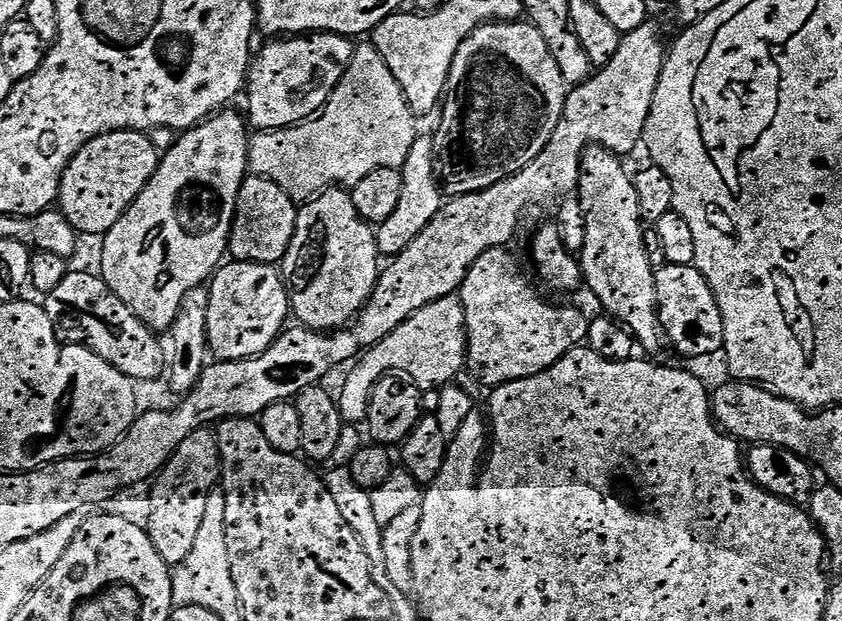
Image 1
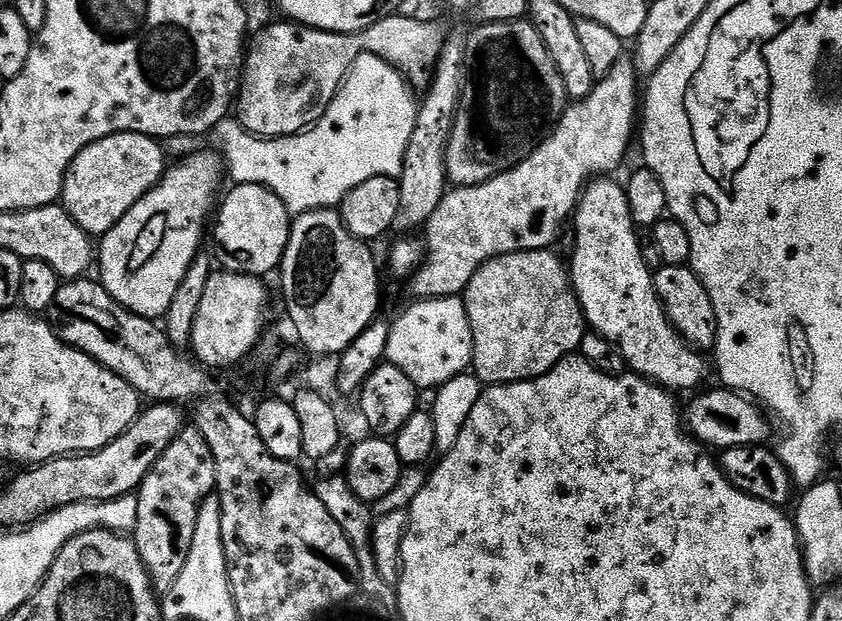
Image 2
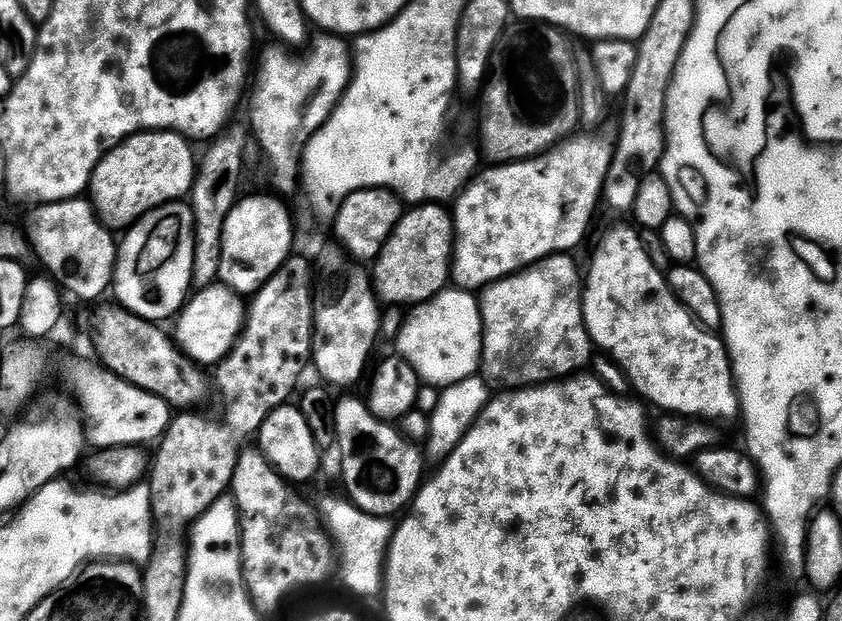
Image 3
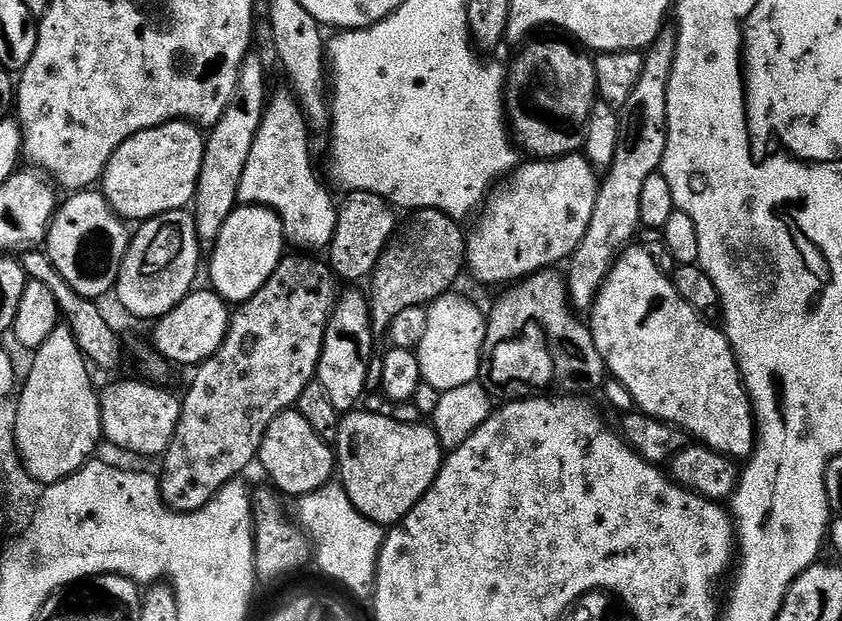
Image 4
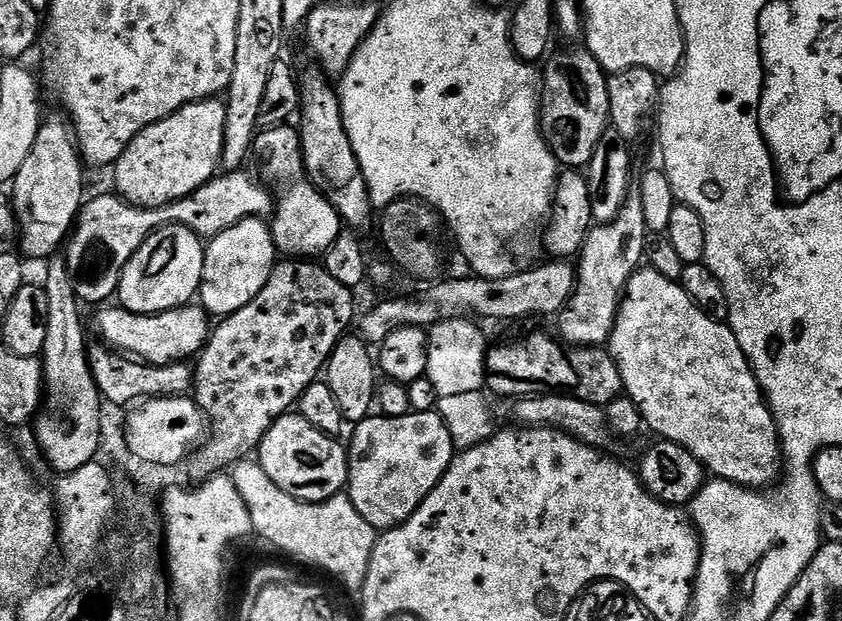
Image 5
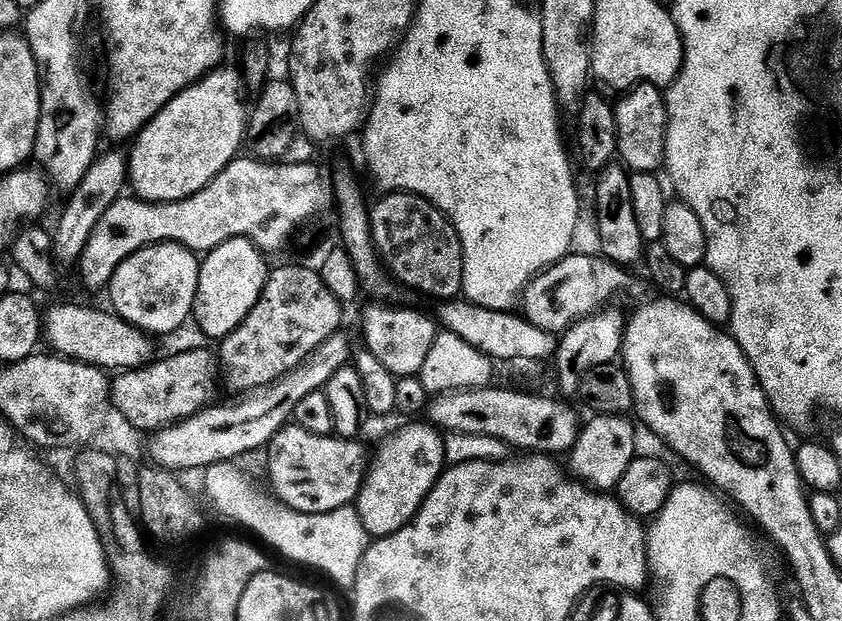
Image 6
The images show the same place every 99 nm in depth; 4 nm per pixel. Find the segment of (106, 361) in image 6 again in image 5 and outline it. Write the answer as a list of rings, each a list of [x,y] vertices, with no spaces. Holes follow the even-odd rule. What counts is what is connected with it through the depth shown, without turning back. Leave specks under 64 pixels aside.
[[[104,306],[96,316],[96,332],[107,347],[146,364],[188,362],[203,349],[210,335],[210,317],[203,307],[185,306],[143,316],[119,306]]]

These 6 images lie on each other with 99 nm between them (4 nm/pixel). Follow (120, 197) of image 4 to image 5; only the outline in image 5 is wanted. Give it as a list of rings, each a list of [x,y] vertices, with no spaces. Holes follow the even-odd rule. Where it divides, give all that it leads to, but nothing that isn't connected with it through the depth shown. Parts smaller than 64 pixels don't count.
[[[213,98],[199,100],[197,104],[188,104],[165,120],[154,122],[146,130],[142,130],[126,146],[124,153],[116,159],[116,188],[121,200],[127,200],[136,208],[165,208],[176,200],[186,198],[194,190],[198,190],[217,175],[221,167],[222,146],[224,145],[224,131],[226,130],[226,110],[224,100]]]

